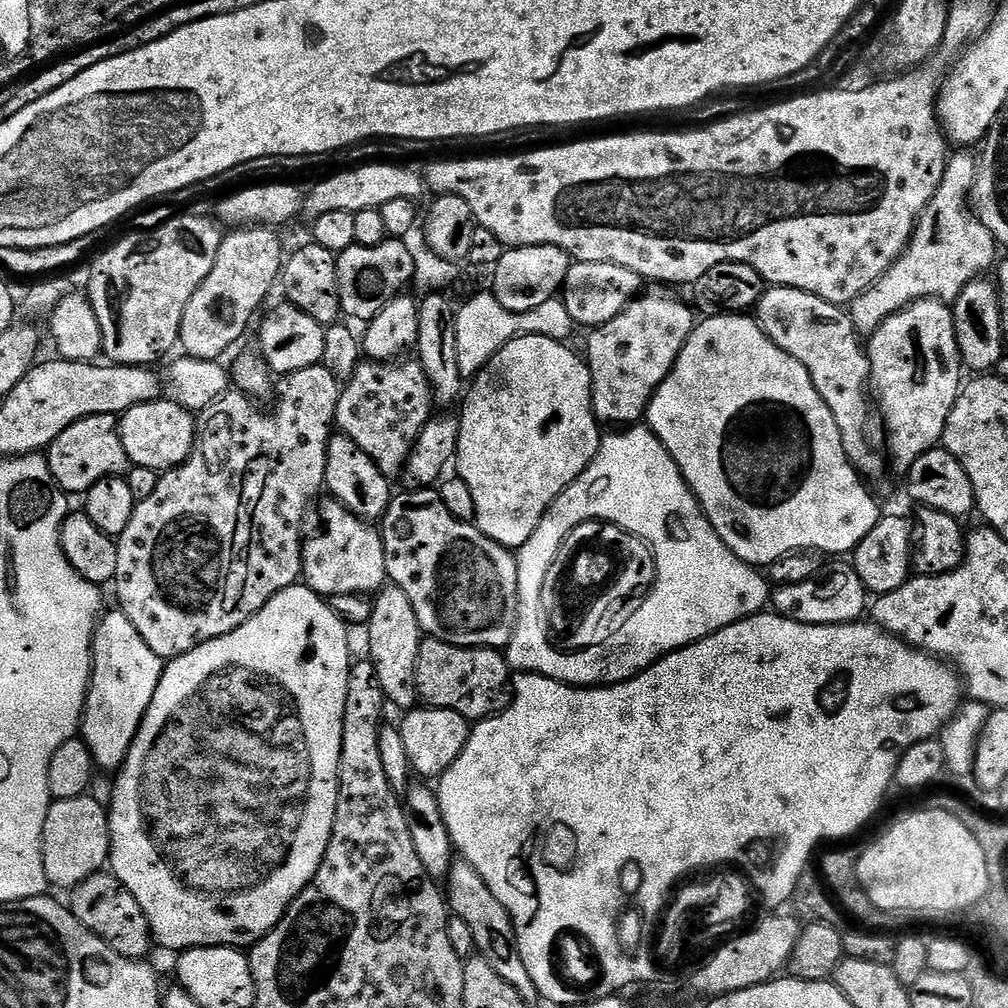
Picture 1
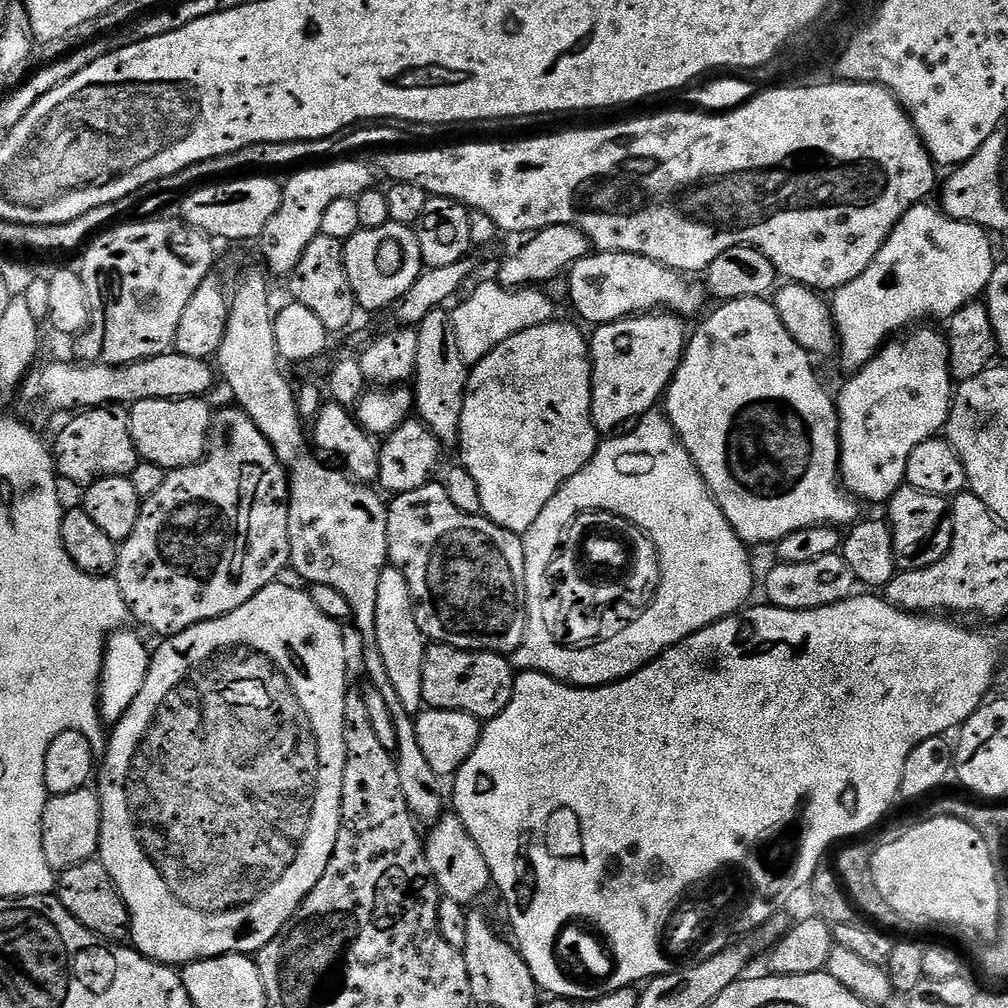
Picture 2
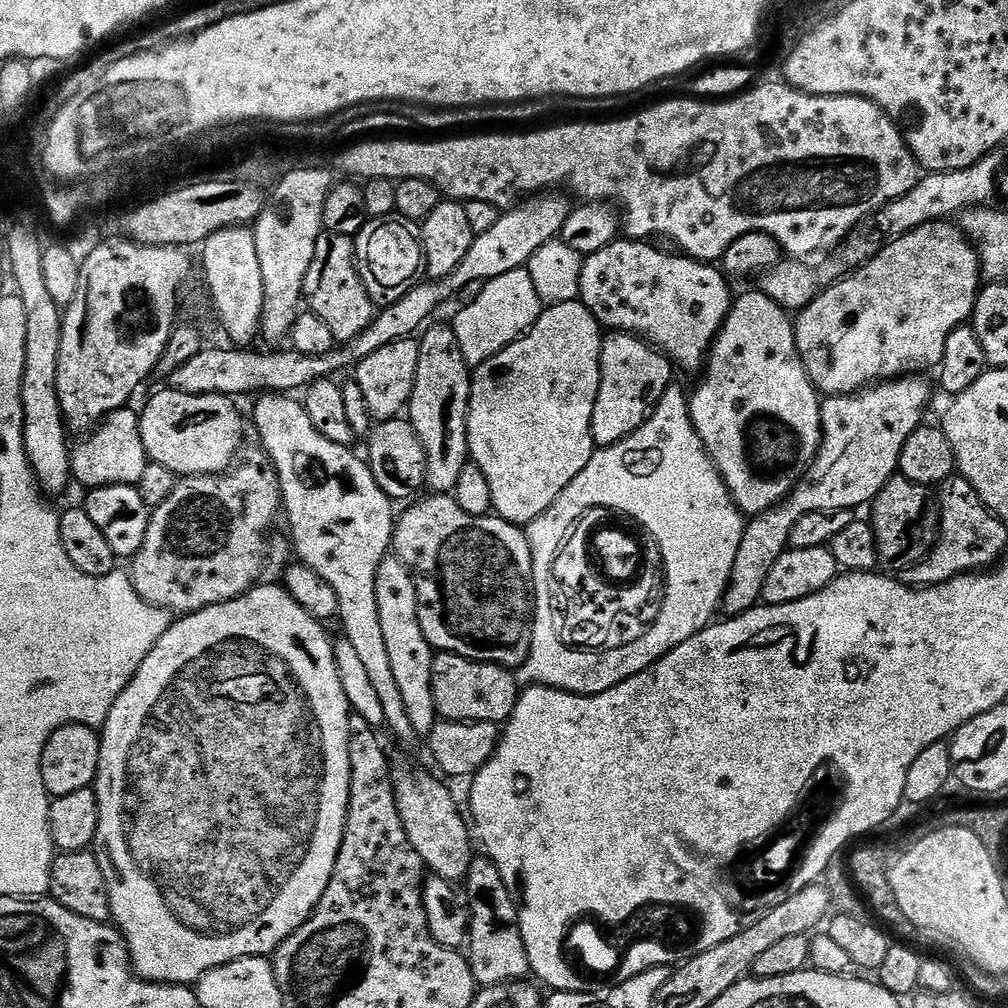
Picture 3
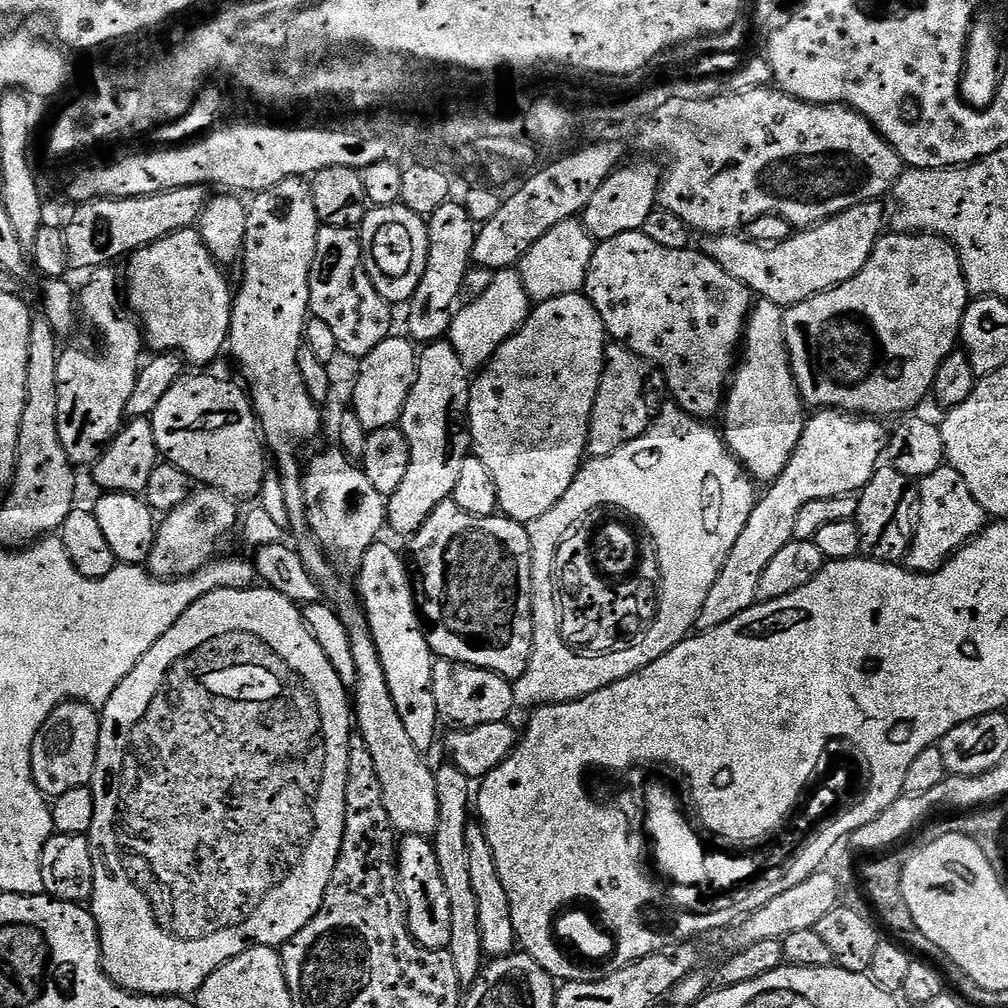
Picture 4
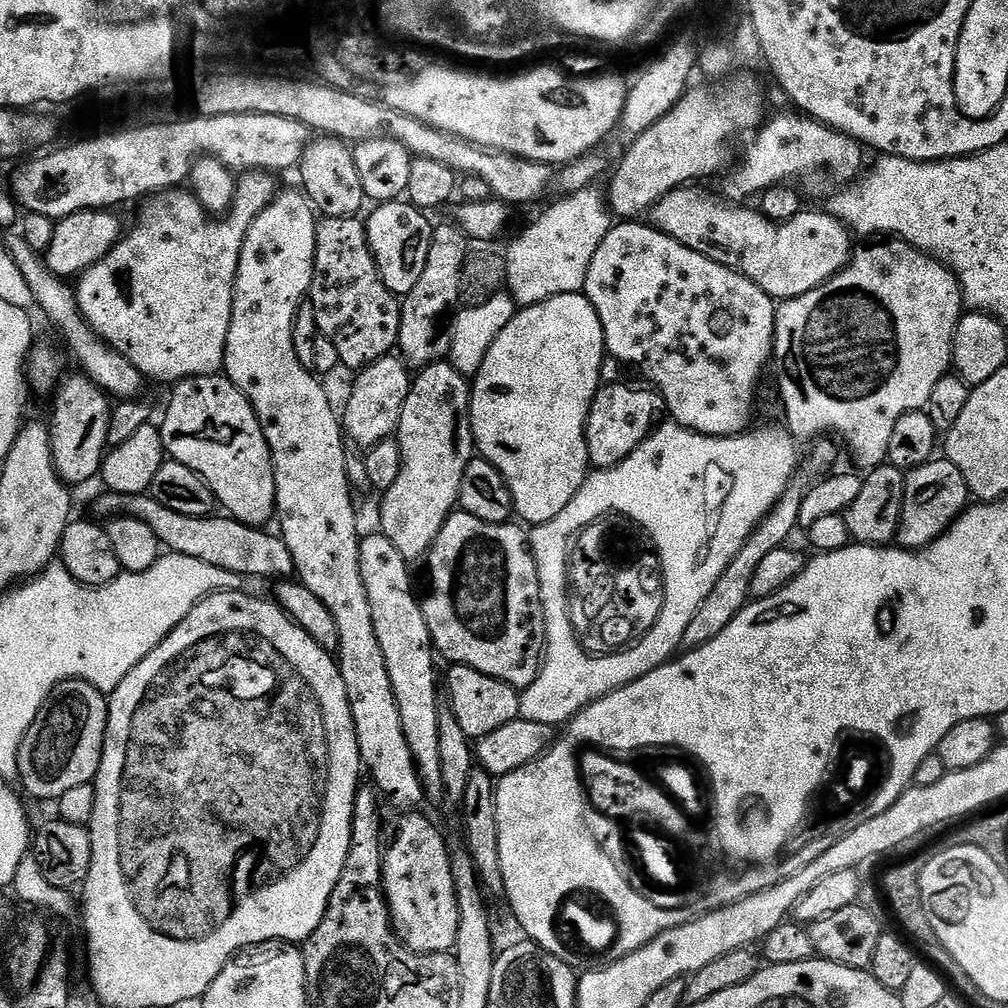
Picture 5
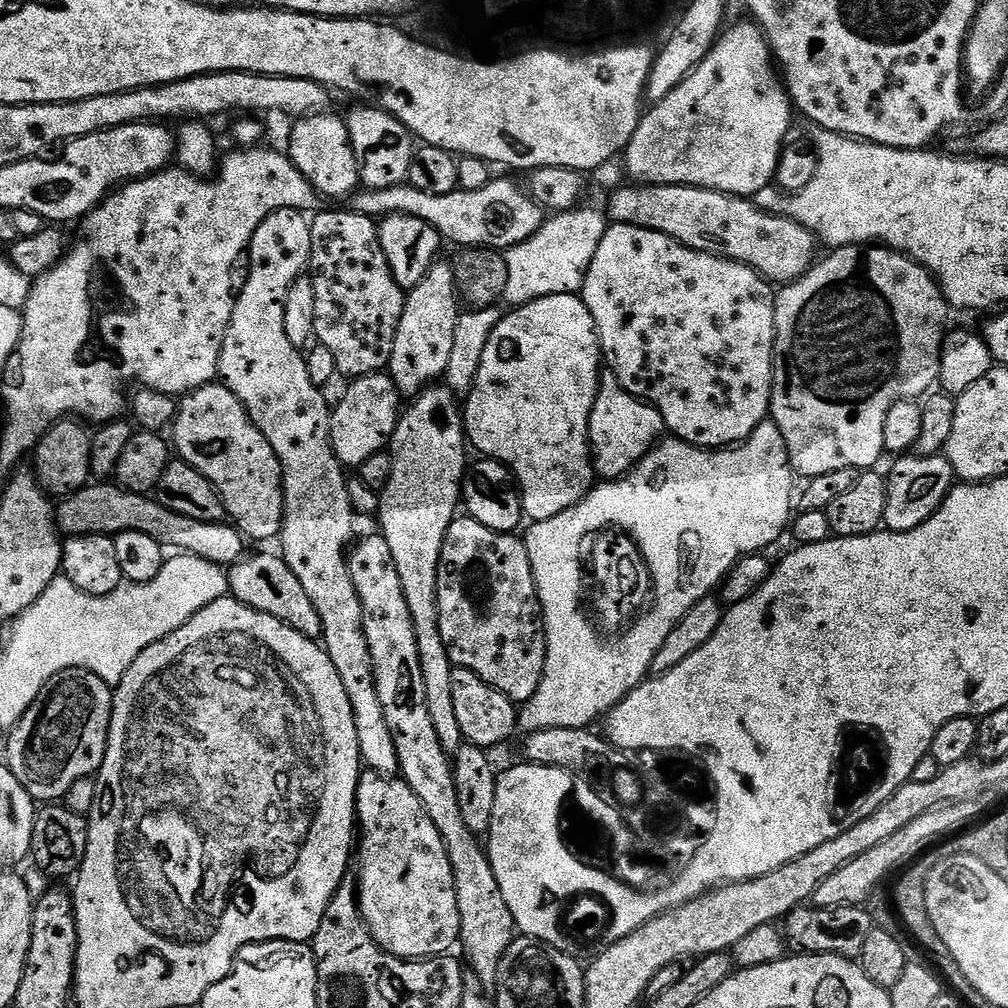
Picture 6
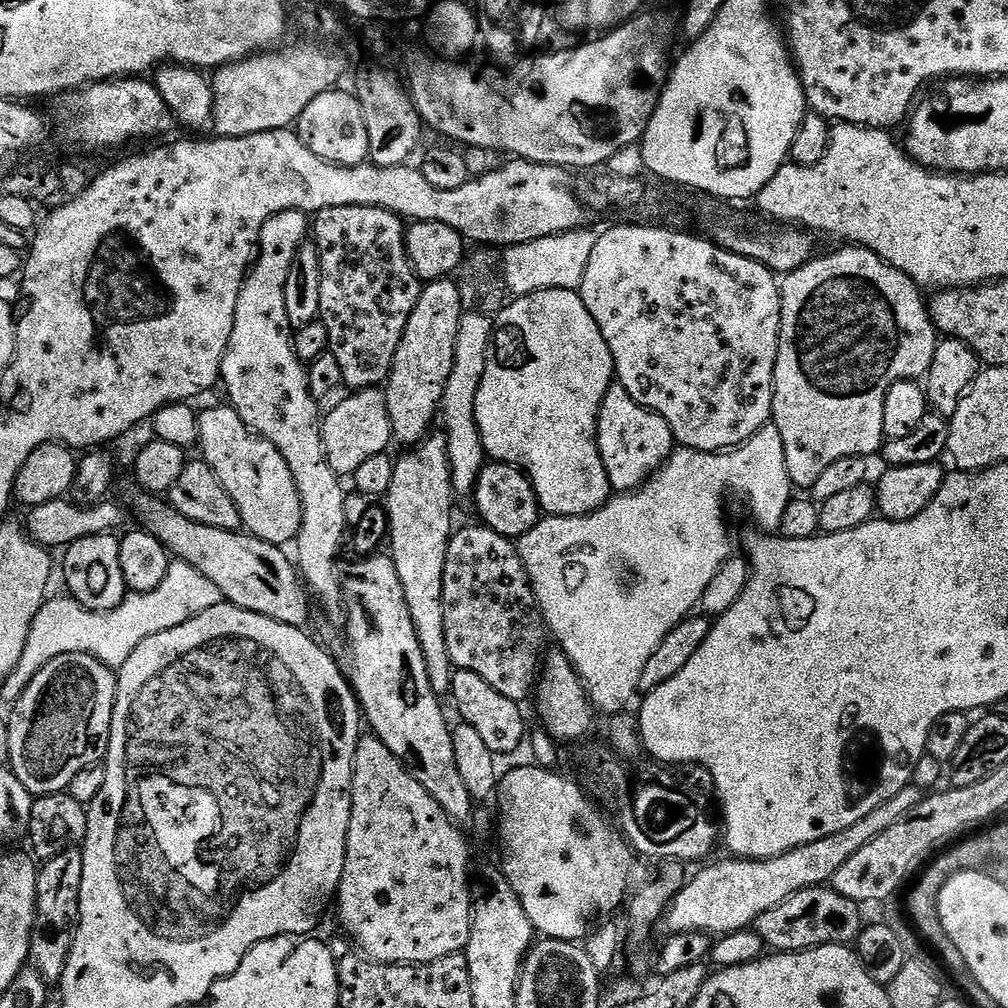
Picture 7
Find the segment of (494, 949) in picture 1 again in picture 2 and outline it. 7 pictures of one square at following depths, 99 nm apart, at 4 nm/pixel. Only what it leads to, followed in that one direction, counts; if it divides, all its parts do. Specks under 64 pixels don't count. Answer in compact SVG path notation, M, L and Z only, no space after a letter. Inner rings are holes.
M454 814L441 816L439 821L431 825L427 831L424 853L432 871L432 877L436 880L437 888L440 889L441 897L471 906L487 888L493 887L492 875L486 866L486 858L482 858L482 850L478 850L466 826Z

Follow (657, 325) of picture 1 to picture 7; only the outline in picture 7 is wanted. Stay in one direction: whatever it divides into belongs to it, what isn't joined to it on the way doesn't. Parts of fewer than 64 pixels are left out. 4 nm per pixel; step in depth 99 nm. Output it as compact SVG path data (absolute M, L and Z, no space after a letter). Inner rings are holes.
M618 382L609 386L600 407L596 441L600 447L600 457L606 466L608 481L616 494L635 492L667 462L674 451L672 431L666 418L634 402Z

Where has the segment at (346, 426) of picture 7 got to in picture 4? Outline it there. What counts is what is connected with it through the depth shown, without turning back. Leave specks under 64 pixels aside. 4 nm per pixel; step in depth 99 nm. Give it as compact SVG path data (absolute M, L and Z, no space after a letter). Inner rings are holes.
M404 334L387 336L378 342L378 346L374 346L374 350L370 350L370 354L362 357L359 361L360 373L352 388L351 407L366 431L370 433L399 425L406 398L416 381L419 361L417 345Z

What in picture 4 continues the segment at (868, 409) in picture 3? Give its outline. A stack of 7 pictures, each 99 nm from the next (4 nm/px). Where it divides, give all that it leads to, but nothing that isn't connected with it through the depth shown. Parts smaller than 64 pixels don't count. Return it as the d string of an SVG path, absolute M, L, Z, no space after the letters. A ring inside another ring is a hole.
M835 408L816 410L807 417L804 433L782 474L771 481L768 493L761 495L756 501L750 518L746 518L746 526L742 526L742 534L738 534L738 542L734 542L734 550L730 550L730 558L726 558L726 566L722 566L722 574L718 574L718 582L706 596L706 606L702 606L702 614L698 618L696 628L707 630L717 628L730 622L738 614L757 603L758 582L762 582L762 570L770 566L774 554L782 550L793 540L794 521L798 518L798 510L806 506L806 502L818 502L818 498L838 498L858 494L874 478L877 468L881 467L882 457L888 447L889 429L883 428L881 421L859 414L841 412Z

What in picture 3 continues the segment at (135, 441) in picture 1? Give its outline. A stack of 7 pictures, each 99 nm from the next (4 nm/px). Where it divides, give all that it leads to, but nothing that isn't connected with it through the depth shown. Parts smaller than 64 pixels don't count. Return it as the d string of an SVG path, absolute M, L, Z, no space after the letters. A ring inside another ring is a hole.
M165 387L165 392L156 392L148 400L144 412L139 413L142 442L148 451L151 463L166 466L166 470L176 473L177 477L211 476L219 474L233 463L236 446L244 432L244 420L236 409L237 401L222 394L186 394L175 388Z

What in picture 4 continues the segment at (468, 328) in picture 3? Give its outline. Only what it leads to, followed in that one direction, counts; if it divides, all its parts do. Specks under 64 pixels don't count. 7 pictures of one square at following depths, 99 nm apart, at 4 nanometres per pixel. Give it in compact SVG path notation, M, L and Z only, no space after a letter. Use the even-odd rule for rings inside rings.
M499 269L493 275L490 286L486 286L486 294L482 294L482 298L455 309L447 339L469 370L479 370L527 322L529 311L530 301L519 271Z

